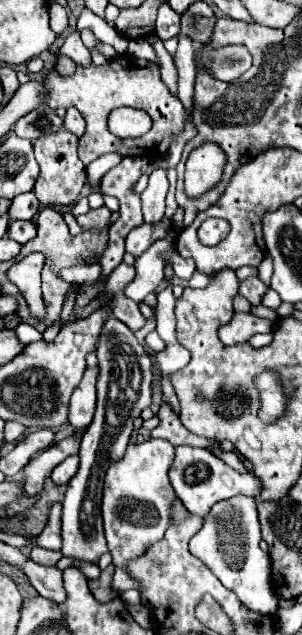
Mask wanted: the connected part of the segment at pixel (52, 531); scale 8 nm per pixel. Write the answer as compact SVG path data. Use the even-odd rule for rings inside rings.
M56 502L52 504L46 528L42 530L42 534L34 538L34 544L46 550L60 550L62 548L62 534L60 534L62 530L60 528L62 528L62 504Z

